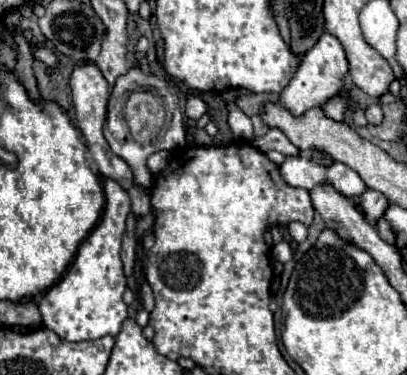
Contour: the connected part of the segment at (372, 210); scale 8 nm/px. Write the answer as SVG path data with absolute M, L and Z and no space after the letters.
M370 188L360 196L358 202L360 202L360 208L364 212L364 218L370 224L376 224L384 216L384 212L388 208L388 198L382 192L370 190Z

